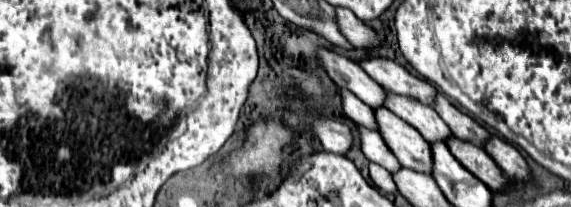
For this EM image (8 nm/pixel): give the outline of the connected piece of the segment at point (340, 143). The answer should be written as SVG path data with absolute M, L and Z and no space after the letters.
M318 117L312 123L312 131L320 139L324 151L328 151L328 153L346 155L348 149L352 147L352 143L354 143L354 135L352 135L350 127L340 123L340 121Z

